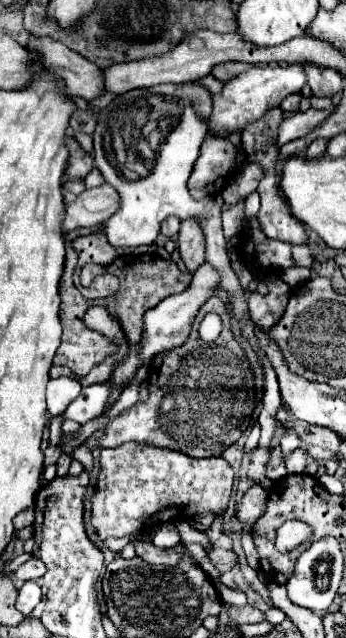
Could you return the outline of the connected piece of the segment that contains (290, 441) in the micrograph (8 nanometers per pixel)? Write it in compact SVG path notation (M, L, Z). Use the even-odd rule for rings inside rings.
M287 432L287 434L283 434L283 438L281 438L281 452L283 452L283 460L287 460L287 456L295 450L295 448L299 448L299 442L301 442L301 438L295 434L295 432Z

